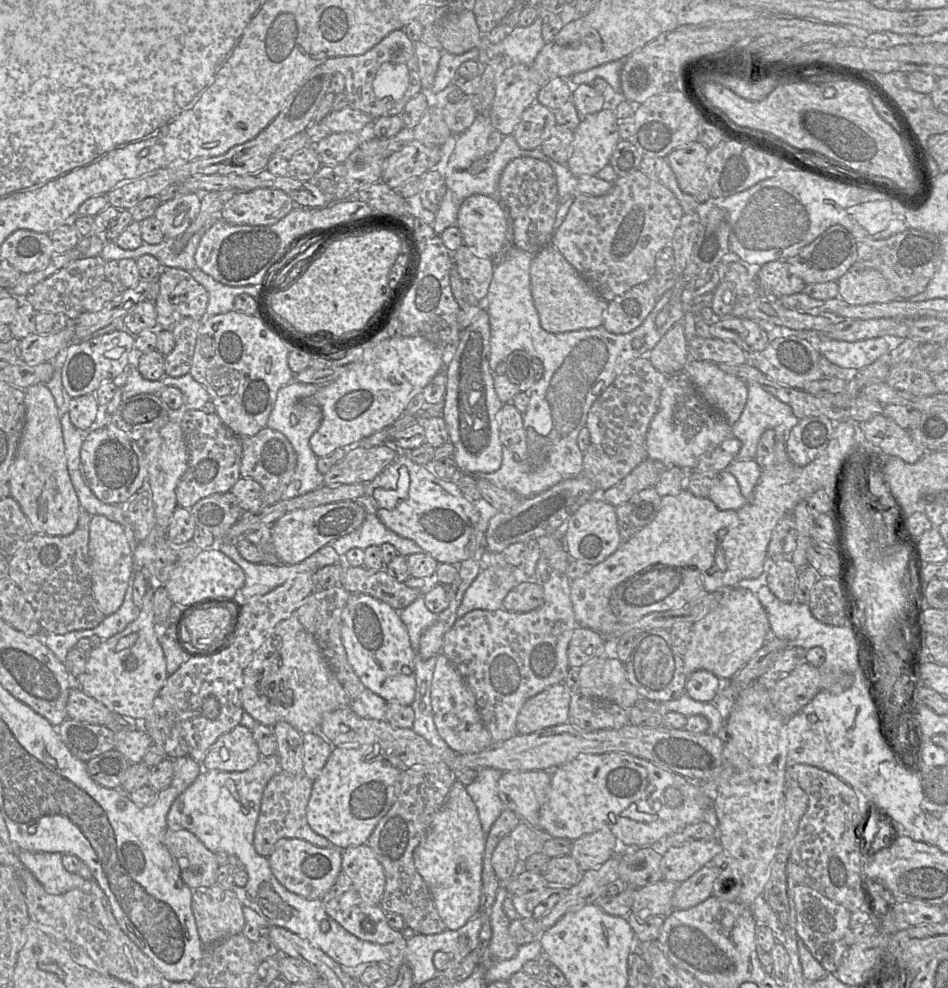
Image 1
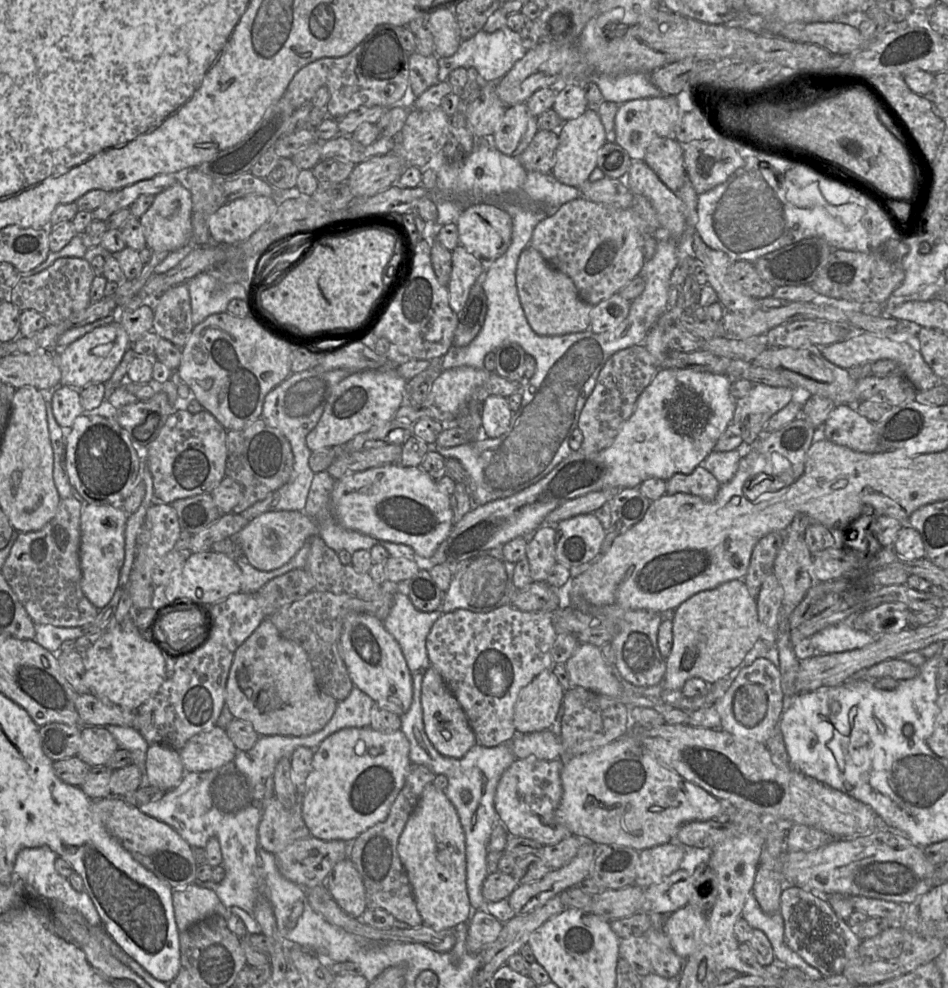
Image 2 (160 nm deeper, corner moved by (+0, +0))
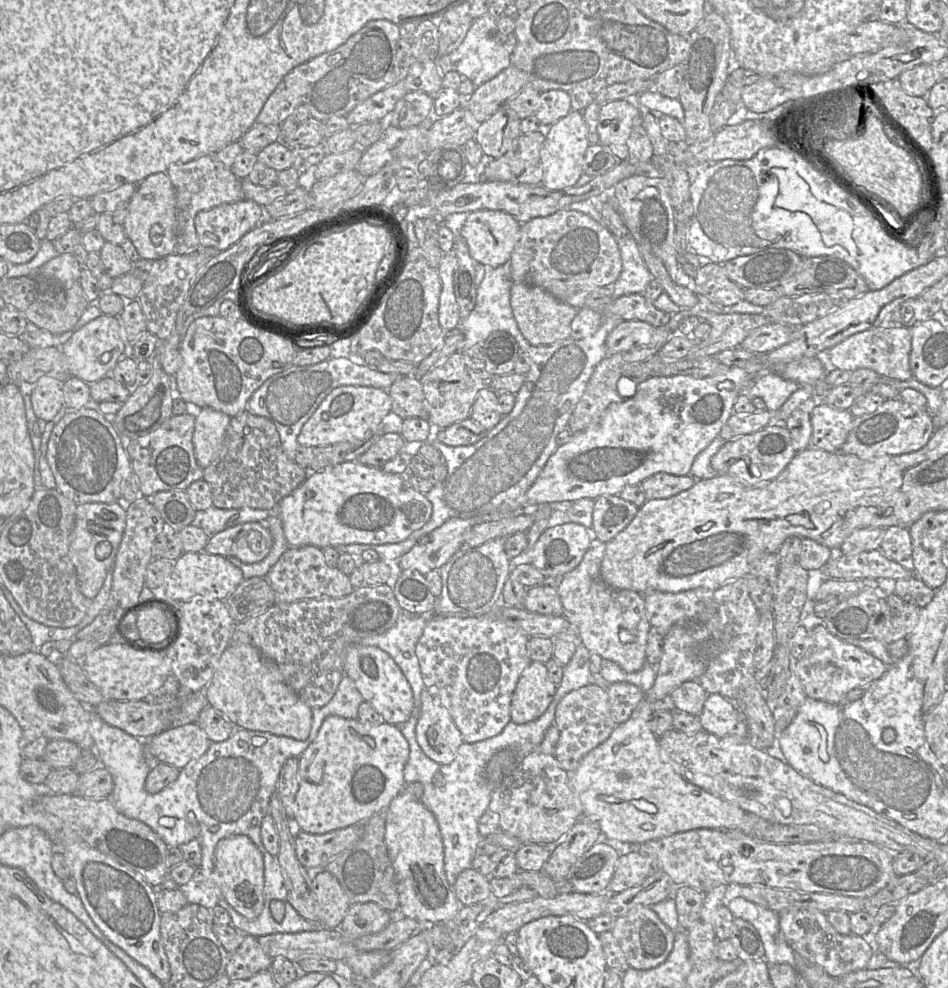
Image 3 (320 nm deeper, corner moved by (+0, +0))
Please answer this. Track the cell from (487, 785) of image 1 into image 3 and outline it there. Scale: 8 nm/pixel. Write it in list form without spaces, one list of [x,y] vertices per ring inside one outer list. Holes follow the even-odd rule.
[[[583,644],[576,646],[572,658],[563,667],[562,680],[556,688],[551,703],[539,718],[524,724],[509,721],[494,737],[475,743],[463,742],[452,762],[448,764],[439,764],[430,759],[419,746],[416,739],[416,724],[421,709],[416,708],[416,699],[413,697],[414,707],[411,716],[406,722],[398,725],[409,744],[409,758],[404,768],[404,781],[406,784],[420,782],[423,785],[423,795],[420,801],[433,813],[438,823],[444,848],[444,869],[450,886],[455,884],[462,871],[471,868],[472,860],[477,855],[477,847],[483,839],[478,831],[478,822],[488,810],[491,794],[496,787],[496,783],[489,780],[486,772],[486,766],[492,756],[500,750],[511,749],[521,758],[536,750],[545,732],[554,722],[557,704],[568,692],[592,683],[604,689],[610,684],[590,671],[589,655],[589,650]],[[438,772],[443,776],[443,786],[434,784],[434,776]]]

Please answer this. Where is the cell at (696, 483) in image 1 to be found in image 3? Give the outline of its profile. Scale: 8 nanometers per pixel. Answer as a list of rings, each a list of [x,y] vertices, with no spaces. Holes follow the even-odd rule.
[[[656,473],[640,483],[647,500],[672,497],[691,488],[696,482],[692,475]]]

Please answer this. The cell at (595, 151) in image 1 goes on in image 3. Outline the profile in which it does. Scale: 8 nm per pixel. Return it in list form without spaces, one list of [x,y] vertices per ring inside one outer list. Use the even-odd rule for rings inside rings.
[[[572,110],[565,117],[548,126],[546,139],[540,151],[543,169],[541,185],[552,191],[574,187],[583,174],[584,156],[589,146],[587,125],[580,111]]]

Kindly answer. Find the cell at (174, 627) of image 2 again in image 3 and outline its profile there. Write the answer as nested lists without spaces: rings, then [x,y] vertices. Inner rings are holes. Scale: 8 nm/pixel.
[[[159,606],[144,607],[132,613],[137,613],[136,627],[140,640],[136,641],[145,645],[162,645],[172,633],[172,620],[167,611]]]

